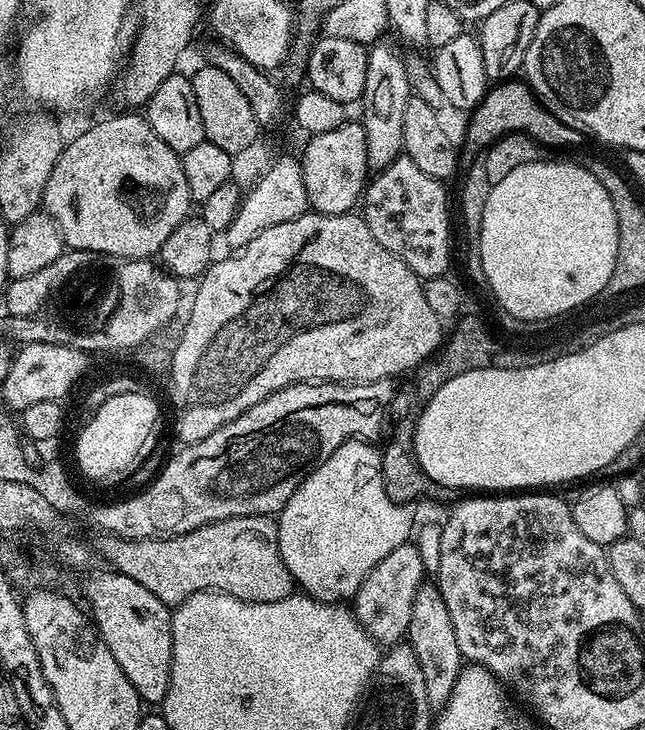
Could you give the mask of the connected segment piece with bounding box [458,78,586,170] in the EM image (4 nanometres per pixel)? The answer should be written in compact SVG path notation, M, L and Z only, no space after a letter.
M513 78L503 82L496 82L485 92L479 104L471 109L468 117L463 147L458 152L458 164L461 169L467 170L484 149L489 148L493 142L500 140L511 132L521 132L534 138L548 150L553 148L576 148L586 140L584 133L566 126L547 108L536 93L528 87L523 79Z

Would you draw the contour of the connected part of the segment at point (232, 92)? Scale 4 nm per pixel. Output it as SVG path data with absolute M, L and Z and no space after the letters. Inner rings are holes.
M204 62L196 73L191 73L190 79L194 98L198 98L198 111L202 114L205 141L226 150L234 158L239 157L239 152L246 151L262 132L260 123L254 118L254 110L250 110L250 102L246 102L246 94L238 90L226 70L218 70L210 62Z

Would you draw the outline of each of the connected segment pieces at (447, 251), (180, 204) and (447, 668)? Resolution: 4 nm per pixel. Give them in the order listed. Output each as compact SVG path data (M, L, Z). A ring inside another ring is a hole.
M401 154L369 179L362 197L362 215L370 234L390 254L406 262L421 281L445 275L452 264L452 220L448 217L448 192L444 188L445 181L430 178Z
M128 115L132 116L108 116L105 120L100 120L97 124L90 125L81 136L74 137L72 141L69 139L65 143L58 162L54 162L54 170L50 170L50 182L46 182L42 208L50 218L54 218L64 243L69 249L77 248L83 252L91 252L93 254L105 252L108 256L114 256L113 258L126 260L146 260L155 257L159 253L162 242L166 242L166 238L170 238L170 234L174 234L174 230L178 230L178 226L182 221L189 219L191 212L188 211L192 207L194 208L190 186L186 186L183 159L177 152L170 150L170 146L166 146L166 142L162 142L162 138L158 138L158 134L154 134L154 130L150 130L147 119L143 115Z
M435 583L421 584L418 594L414 594L414 606L406 640L412 645L414 654L418 654L418 666L422 669L426 698L430 706L434 710L444 708L454 690L454 682L458 682L460 677L462 657L458 650L458 638L454 634L454 622L450 622L446 602L442 602L442 594Z

